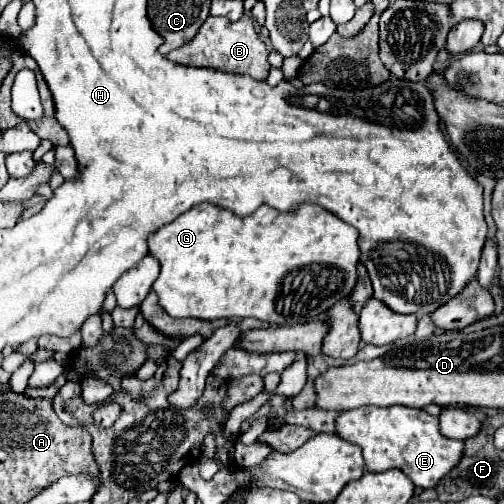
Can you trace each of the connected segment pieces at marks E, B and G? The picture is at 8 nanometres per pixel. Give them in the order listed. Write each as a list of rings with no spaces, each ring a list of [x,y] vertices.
[[[363,406],[347,410],[337,418],[337,434],[343,440],[361,446],[369,472],[387,472],[397,468],[405,472],[415,486],[425,490],[435,488],[463,456],[463,442],[439,434],[437,418],[429,416],[425,410],[407,406]]]
[[[209,16],[203,26],[199,28],[197,36],[183,44],[179,50],[173,50],[167,54],[169,60],[177,64],[187,64],[187,66],[203,66],[203,68],[215,68],[221,72],[231,72],[231,74],[247,74],[255,80],[265,80],[269,72],[269,62],[267,62],[267,46],[261,42],[261,38],[255,32],[255,22],[251,16],[243,16],[237,22],[229,22],[225,18],[215,18]]]
[[[203,202],[199,206],[193,206],[191,210],[187,210],[185,214],[181,214],[179,218],[163,228],[159,228],[155,234],[151,234],[148,238],[149,253],[155,256],[160,262],[160,273],[154,282],[152,289],[156,292],[160,306],[165,308],[165,312],[169,316],[175,318],[201,318],[201,320],[217,320],[217,318],[259,318],[265,320],[269,324],[277,324],[277,326],[295,326],[295,324],[305,324],[305,322],[313,322],[315,318],[325,316],[327,310],[331,310],[331,306],[335,306],[335,302],[351,296],[355,284],[357,284],[357,264],[361,258],[361,250],[357,244],[359,232],[345,224],[343,220],[339,220],[335,214],[331,214],[329,210],[323,210],[317,204],[299,204],[297,210],[289,210],[289,212],[279,212],[273,210],[269,206],[261,206],[255,214],[247,216],[247,218],[239,218],[237,214],[231,214],[229,210],[223,210],[219,206],[211,206],[209,202]]]

